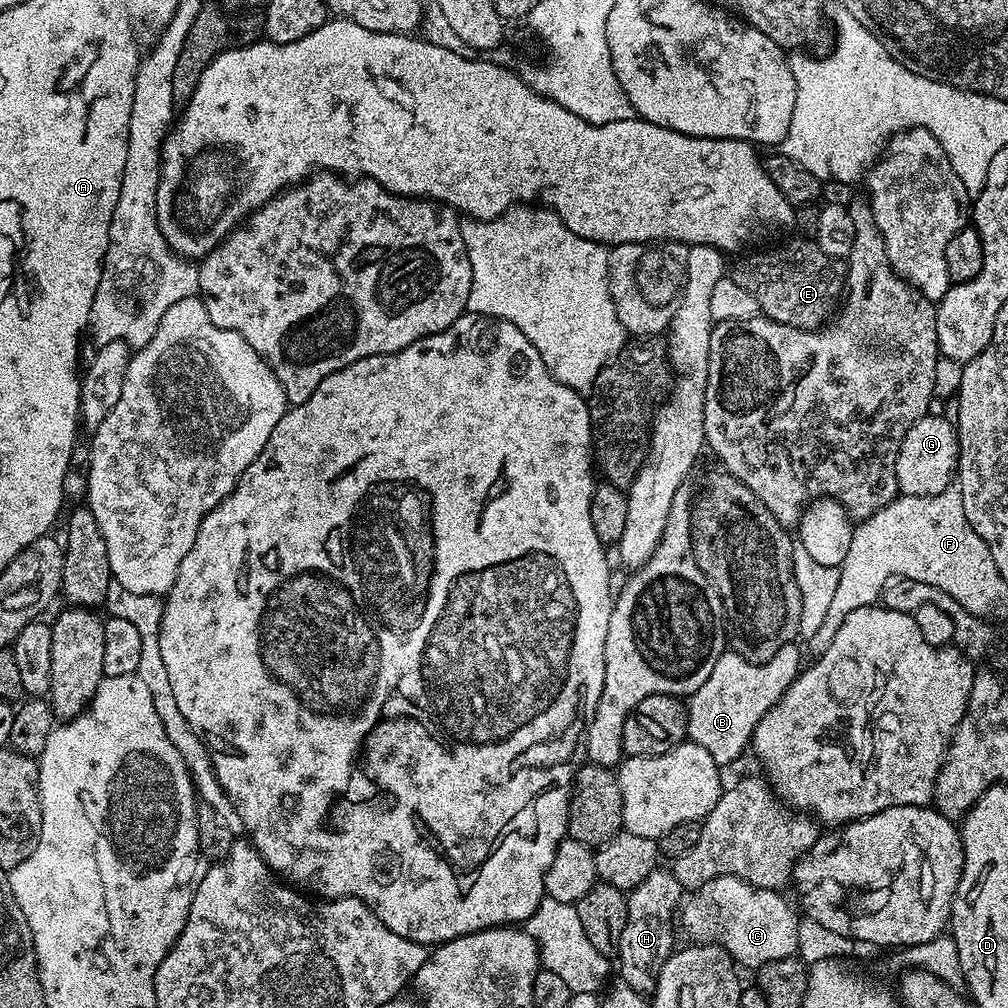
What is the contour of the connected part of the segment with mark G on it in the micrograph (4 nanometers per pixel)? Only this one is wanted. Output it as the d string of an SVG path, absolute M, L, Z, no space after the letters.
M929 414L922 417L910 430L906 430L906 438L902 438L902 446L898 450L898 462L896 463L896 477L900 492L906 496L933 496L942 494L953 483L956 475L956 463L960 457L960 447L956 437L956 425L951 419L944 416Z

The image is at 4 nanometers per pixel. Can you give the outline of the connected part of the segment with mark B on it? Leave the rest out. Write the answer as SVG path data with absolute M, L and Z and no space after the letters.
M795 643L783 644L766 662L755 664L737 652L725 650L714 662L710 678L687 697L688 735L691 743L702 746L721 766L732 764L749 747L754 730L769 708L795 682L802 671Z

